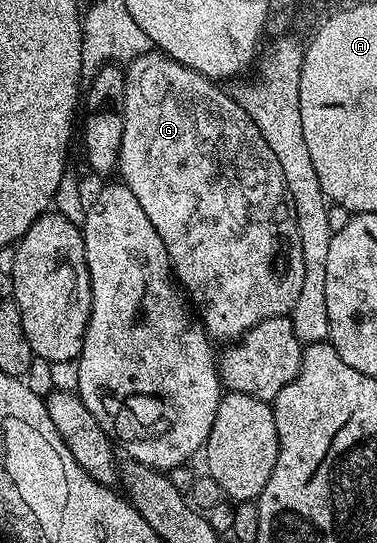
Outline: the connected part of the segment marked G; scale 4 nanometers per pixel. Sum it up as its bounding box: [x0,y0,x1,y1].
[116,50,304,342]

